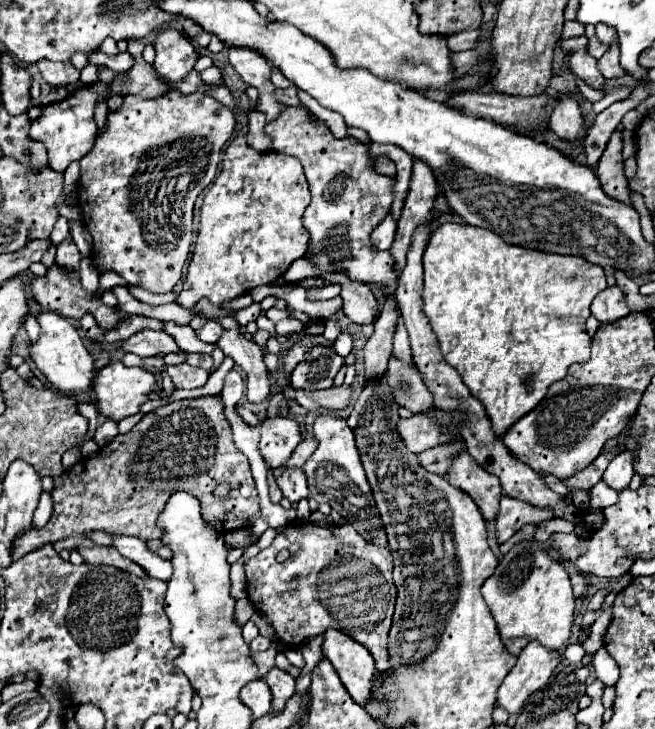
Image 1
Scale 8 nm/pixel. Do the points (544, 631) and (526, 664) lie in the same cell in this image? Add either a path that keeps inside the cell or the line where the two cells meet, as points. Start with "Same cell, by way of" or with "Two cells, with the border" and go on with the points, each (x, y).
Two cells, with the border (517, 657), (520, 655), (520, 652), (530, 642), (533, 641), (539, 641), (539, 643), (542, 644), (544, 648), (562, 652)

